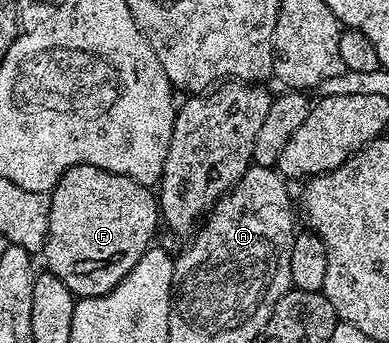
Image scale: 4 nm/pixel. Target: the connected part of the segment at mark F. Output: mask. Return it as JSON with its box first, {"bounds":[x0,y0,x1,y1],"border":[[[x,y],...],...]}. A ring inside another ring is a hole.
{"bounds":[40,165,160,299],"border":[[[76,165],[61,175],[53,191],[49,192],[48,198],[50,200],[48,233],[46,234],[46,243],[42,246],[40,255],[41,258],[46,258],[45,270],[51,275],[60,277],[60,281],[64,281],[64,285],[68,285],[68,289],[75,297],[87,299],[88,297],[96,297],[97,295],[108,293],[131,269],[133,269],[134,266],[137,265],[140,261],[140,257],[144,257],[146,250],[155,242],[154,234],[158,231],[158,223],[160,227],[160,208],[158,206],[157,194],[155,194],[151,188],[140,185],[136,181],[132,181],[132,177],[117,175],[111,171],[100,169],[96,165]]]}

